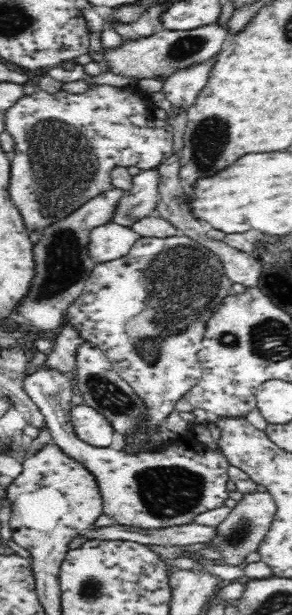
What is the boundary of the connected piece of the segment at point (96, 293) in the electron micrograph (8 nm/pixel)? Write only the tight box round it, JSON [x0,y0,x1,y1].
[64,234,232,455]

